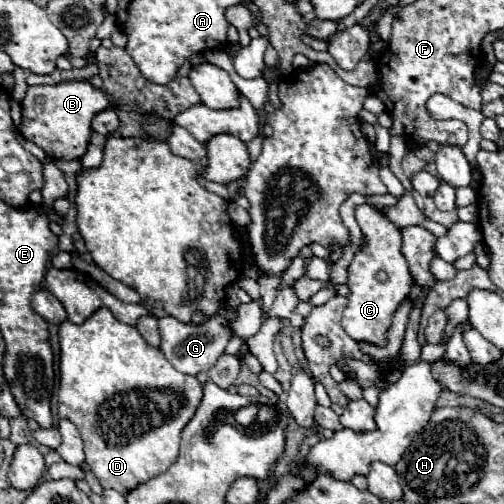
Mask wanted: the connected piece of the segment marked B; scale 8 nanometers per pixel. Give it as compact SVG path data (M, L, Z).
M67 80L53 86L29 86L21 104L21 134L29 142L41 146L55 160L75 160L87 152L91 142L91 120L95 114L111 108L113 96L95 88L89 80Z

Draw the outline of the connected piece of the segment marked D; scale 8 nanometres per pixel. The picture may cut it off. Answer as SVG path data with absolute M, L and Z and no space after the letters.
M99 308L85 324L77 326L69 320L59 330L61 344L61 386L59 386L59 416L77 426L85 442L87 464L99 478L103 488L113 488L121 494L131 492L139 484L163 474L177 458L179 434L193 418L203 386L195 376L177 372L163 352L143 340L135 326L119 322L107 308Z

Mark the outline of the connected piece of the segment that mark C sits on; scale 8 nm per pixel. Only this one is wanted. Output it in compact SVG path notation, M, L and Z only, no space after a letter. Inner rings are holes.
M369 204L357 206L355 216L367 238L367 246L355 254L355 258L349 266L347 286L351 288L351 294L347 296L349 304L343 312L341 324L343 324L343 330L347 332L347 336L351 336L353 340L383 346L385 338L387 338L387 328L391 326L393 312L407 298L407 294L413 286L413 278L411 278L407 262L401 254L401 230L397 226L393 226L379 210L375 210ZM379 270L383 270L387 274L385 282L377 280Z

